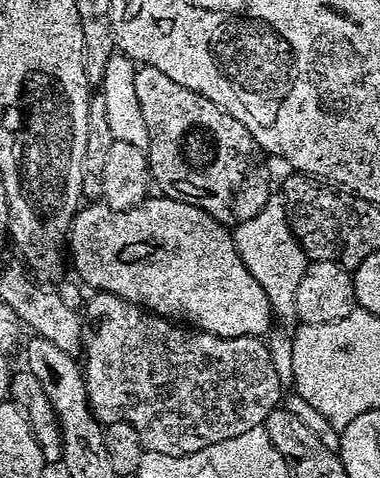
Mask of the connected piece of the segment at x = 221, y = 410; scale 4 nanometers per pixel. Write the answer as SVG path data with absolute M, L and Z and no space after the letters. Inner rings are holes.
M97 291L93 293L92 298L84 311L87 321L98 320L98 325L84 331L84 340L82 350L87 360L83 361L82 369L84 372L84 383L86 384L88 405L92 414L103 424L124 422L130 424L139 434L139 439L145 450L160 452L166 456L183 458L186 455L193 455L194 452L200 452L212 444L222 443L233 436L240 436L248 432L250 428L261 426L266 422L266 418L275 408L282 394L282 384L280 376L276 370L276 364L272 358L271 352L263 343L264 340L252 335L250 337L220 337L214 333L206 333L204 330L198 330L188 326L180 325L175 321L163 318L160 315L153 314L143 307L134 305L125 298L118 297L112 293Z

